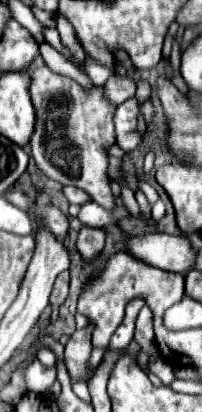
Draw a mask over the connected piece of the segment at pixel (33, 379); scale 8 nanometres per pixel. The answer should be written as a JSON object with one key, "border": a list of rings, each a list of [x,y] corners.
{"border":[[[32,361],[24,367],[24,381],[26,381],[26,387],[28,391],[34,391],[34,393],[46,393],[50,389],[50,385],[56,381],[56,369],[46,369],[40,365],[40,361]]]}

